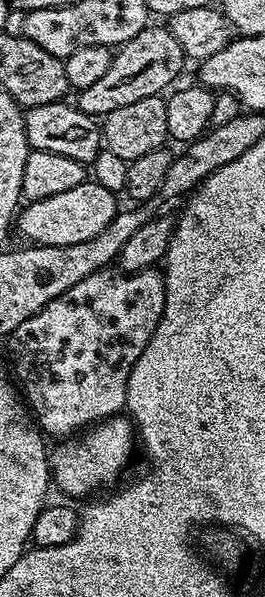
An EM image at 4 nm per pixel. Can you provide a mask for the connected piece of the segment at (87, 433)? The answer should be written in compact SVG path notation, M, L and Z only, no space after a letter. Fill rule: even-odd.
M130 417L105 418L94 426L86 427L82 432L60 441L56 446L59 447L56 450L54 447L49 454L54 485L59 485L71 498L86 499L116 485L114 482L118 480L119 473L126 468L131 453L137 450L137 431Z

